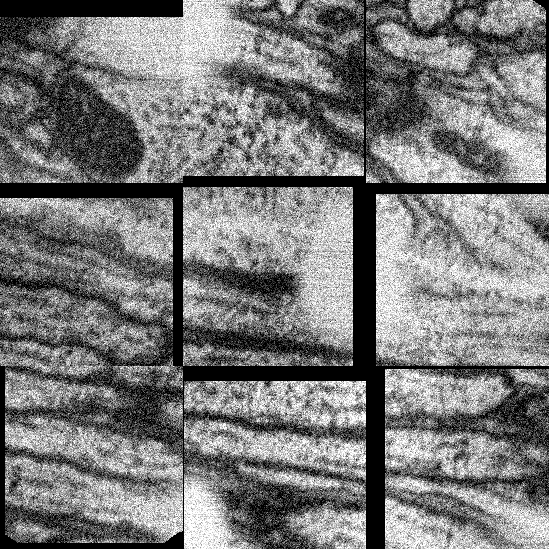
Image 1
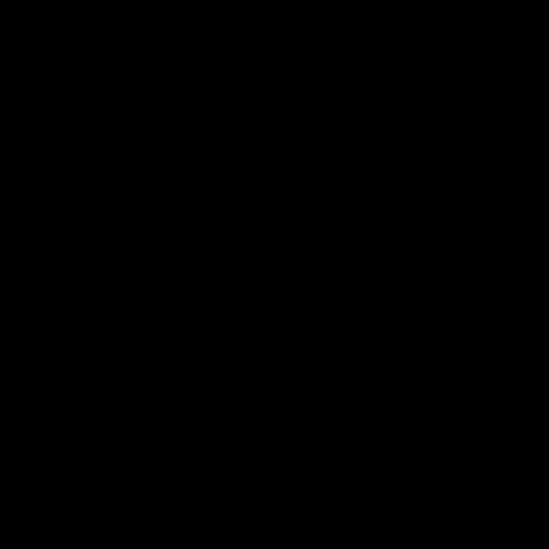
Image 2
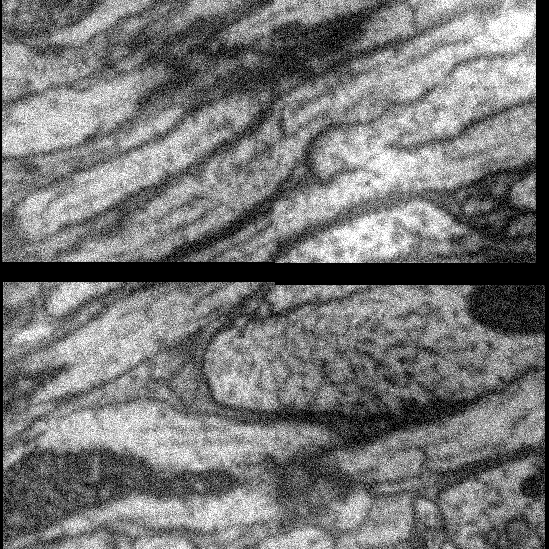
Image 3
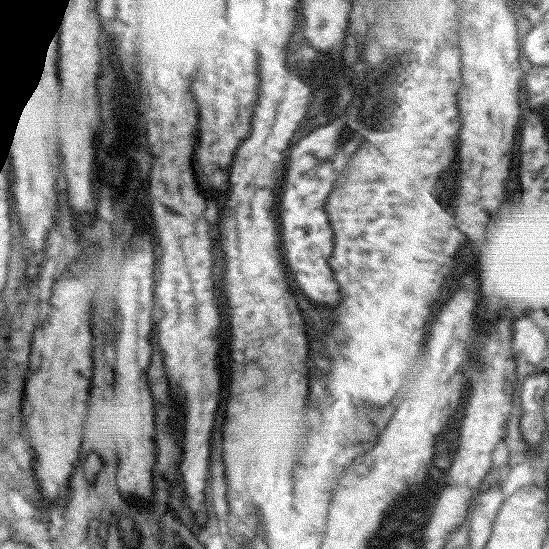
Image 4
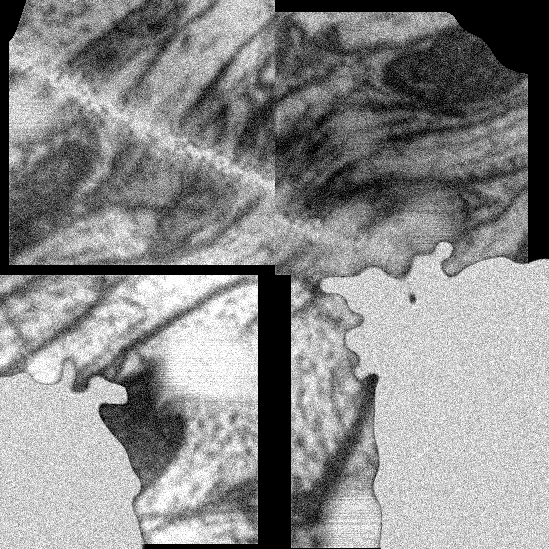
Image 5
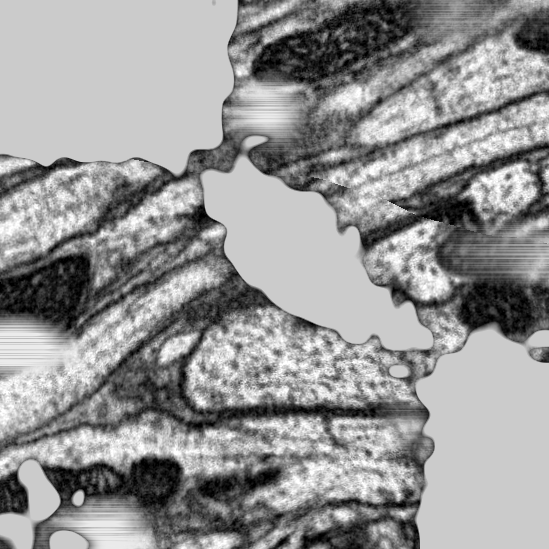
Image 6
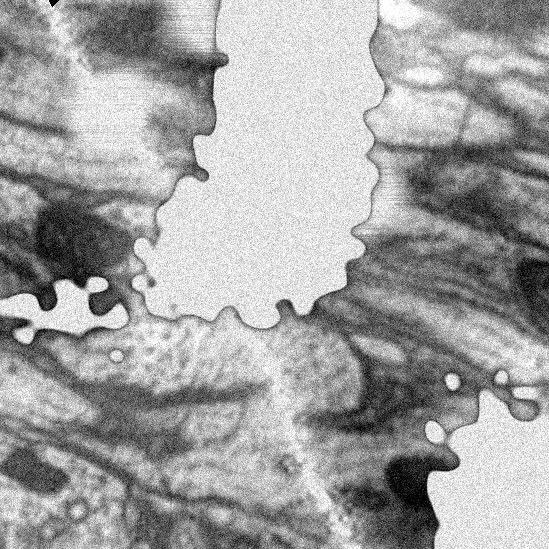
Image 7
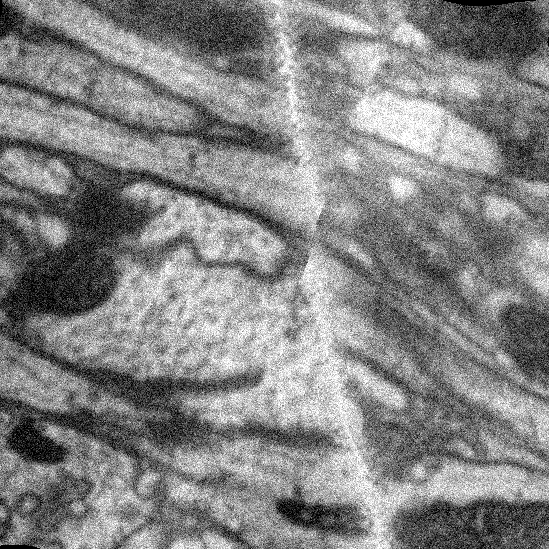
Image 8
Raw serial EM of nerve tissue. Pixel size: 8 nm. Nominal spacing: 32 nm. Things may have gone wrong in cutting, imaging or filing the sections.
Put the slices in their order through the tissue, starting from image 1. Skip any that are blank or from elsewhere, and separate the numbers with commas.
1, 3, 4, 8, 5, 7, 6

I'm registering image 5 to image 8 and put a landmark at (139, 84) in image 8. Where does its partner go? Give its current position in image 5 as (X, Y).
(40, 289)

